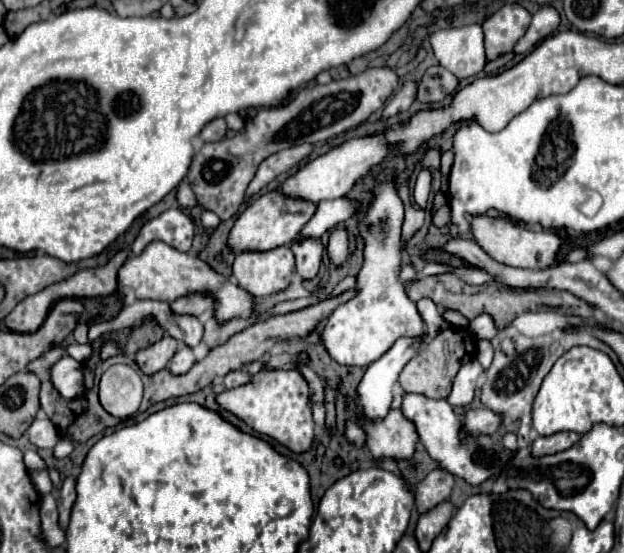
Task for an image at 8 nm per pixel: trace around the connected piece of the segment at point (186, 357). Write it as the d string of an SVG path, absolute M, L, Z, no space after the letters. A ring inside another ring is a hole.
M181 345L179 351L173 355L173 359L167 363L167 369L171 375L185 375L195 365L195 357L187 345Z

